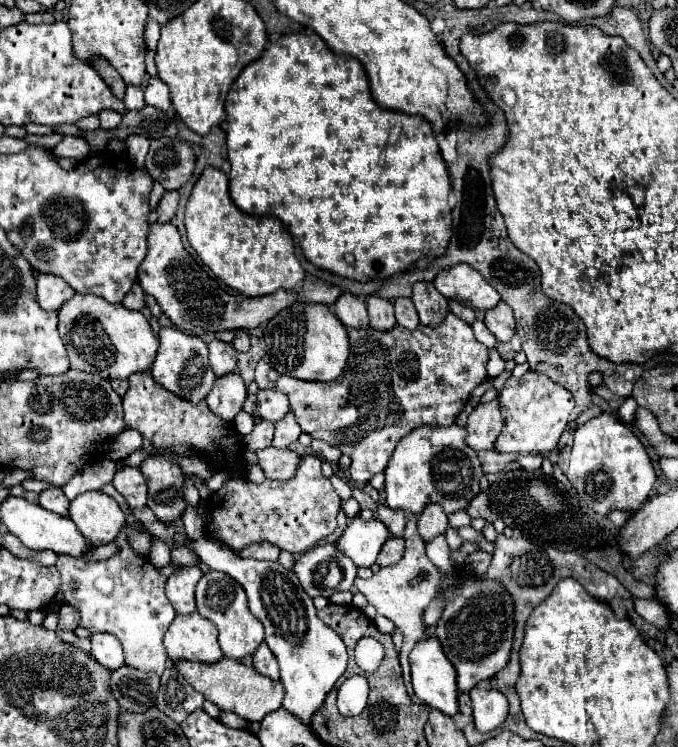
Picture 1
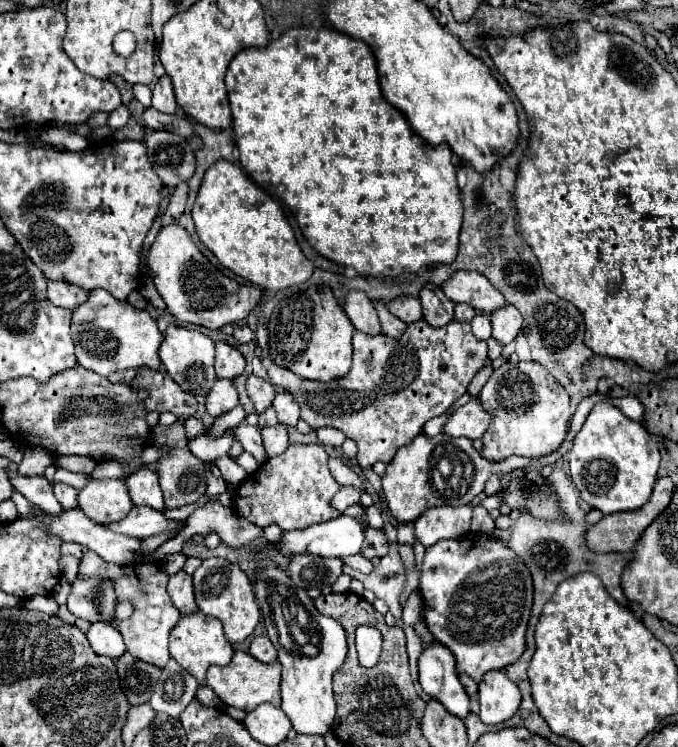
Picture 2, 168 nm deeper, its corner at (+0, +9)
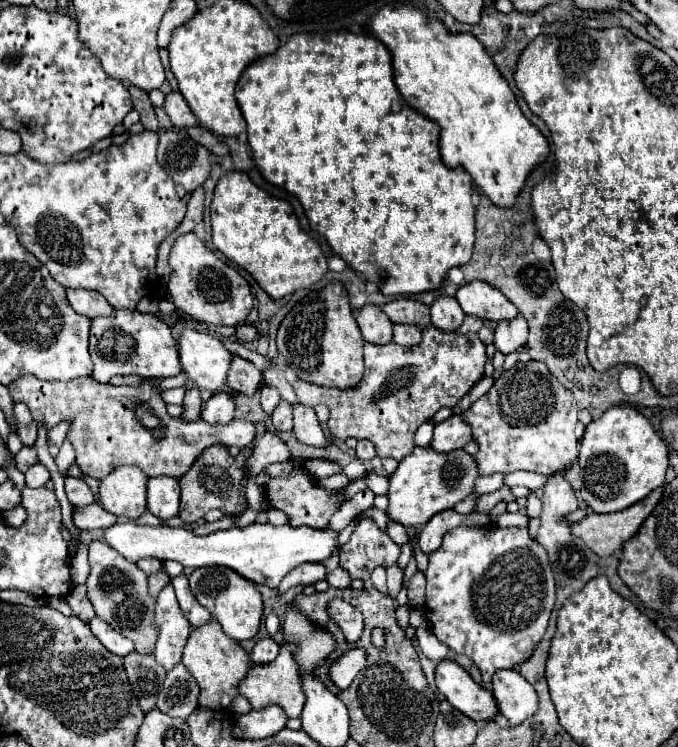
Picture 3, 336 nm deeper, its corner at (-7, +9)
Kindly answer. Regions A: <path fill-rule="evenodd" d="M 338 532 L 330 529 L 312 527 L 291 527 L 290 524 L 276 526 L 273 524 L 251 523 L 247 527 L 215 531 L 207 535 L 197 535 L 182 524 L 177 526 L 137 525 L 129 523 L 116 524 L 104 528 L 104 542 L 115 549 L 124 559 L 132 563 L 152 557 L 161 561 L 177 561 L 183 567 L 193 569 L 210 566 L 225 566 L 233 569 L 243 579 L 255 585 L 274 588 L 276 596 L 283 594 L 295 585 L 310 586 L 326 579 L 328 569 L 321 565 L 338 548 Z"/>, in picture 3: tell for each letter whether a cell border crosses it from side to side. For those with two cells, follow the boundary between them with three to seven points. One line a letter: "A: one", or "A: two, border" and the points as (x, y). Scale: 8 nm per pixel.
A: two, border (319, 562), (301, 562), (274, 588)

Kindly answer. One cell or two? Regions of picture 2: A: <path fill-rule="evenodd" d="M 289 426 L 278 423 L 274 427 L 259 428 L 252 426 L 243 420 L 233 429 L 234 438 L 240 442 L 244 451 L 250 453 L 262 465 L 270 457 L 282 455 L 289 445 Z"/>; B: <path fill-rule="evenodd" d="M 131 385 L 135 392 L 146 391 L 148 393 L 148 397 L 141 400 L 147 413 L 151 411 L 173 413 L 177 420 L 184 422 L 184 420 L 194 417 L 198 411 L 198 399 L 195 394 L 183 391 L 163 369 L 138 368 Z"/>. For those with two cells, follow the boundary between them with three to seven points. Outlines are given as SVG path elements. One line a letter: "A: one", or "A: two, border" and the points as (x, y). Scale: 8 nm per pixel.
A: two, border (262, 429), (260, 433), (264, 452), (269, 457)
B: one

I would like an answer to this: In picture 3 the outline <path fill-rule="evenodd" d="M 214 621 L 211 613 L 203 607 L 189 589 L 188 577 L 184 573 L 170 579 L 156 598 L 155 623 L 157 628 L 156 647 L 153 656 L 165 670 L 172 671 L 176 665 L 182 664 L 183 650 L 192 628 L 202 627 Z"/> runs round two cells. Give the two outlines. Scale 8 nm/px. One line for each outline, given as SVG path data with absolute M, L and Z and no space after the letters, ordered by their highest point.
M184 573L170 579L170 583L174 587L181 612L192 628L202 627L209 621L214 621L209 610L191 594L188 577Z
M171 583L165 585L156 598L155 623L157 638L153 656L169 672L182 664L183 650L192 631Z

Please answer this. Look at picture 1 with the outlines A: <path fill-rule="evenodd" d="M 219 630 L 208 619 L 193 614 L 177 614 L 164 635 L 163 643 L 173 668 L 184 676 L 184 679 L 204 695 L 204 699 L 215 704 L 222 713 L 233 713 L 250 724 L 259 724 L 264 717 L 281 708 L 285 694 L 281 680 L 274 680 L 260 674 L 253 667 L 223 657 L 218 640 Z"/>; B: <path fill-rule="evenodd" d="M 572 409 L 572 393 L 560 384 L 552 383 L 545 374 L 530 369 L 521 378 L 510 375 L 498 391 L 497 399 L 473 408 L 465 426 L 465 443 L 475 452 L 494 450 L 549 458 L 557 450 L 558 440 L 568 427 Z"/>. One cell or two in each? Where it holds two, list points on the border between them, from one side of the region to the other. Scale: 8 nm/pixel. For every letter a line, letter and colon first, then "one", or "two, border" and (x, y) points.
A: two, border (222, 656), (213, 663), (179, 660), (172, 664)
B: two, border (497, 398), (503, 422), (494, 443), (496, 450)

